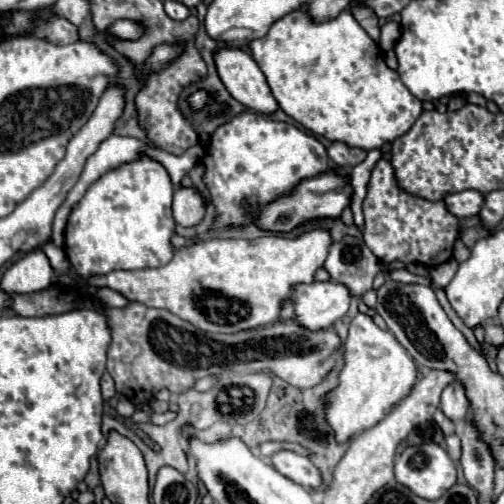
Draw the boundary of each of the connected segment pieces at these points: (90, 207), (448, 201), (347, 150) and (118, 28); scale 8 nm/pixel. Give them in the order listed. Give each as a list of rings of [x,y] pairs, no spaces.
[[[149,158],[135,160],[133,164],[123,164],[121,168],[107,172],[89,186],[87,194],[79,204],[73,206],[67,228],[65,228],[65,254],[77,274],[109,274],[113,270],[137,270],[137,268],[157,268],[173,258],[171,236],[175,234],[175,220],[171,214],[173,184],[169,174],[161,164]]]
[[[463,190],[463,192],[455,192],[443,198],[447,210],[457,216],[457,218],[465,218],[465,216],[477,216],[483,204],[483,194],[477,190]]]
[[[333,142],[333,146],[329,148],[329,158],[343,168],[357,166],[359,162],[365,160],[365,154],[367,152],[363,148],[353,148],[353,146],[347,146],[345,142]]]
[[[117,20],[109,32],[119,40],[137,40],[143,34],[143,28],[131,20]]]

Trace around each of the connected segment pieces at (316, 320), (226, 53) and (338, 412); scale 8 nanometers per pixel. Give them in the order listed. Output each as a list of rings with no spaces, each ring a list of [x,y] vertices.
[[[311,282],[291,286],[295,322],[311,332],[333,326],[349,310],[349,290],[341,284]]]
[[[223,46],[213,52],[213,60],[223,86],[237,102],[261,114],[273,114],[279,108],[261,68],[249,52]]]
[[[357,314],[349,326],[349,334],[343,346],[343,368],[339,372],[339,384],[325,394],[323,412],[331,426],[331,432],[339,444],[349,442],[353,436],[373,428],[381,422],[389,410],[399,404],[417,382],[417,366],[409,352],[389,330],[381,330],[365,314]]]

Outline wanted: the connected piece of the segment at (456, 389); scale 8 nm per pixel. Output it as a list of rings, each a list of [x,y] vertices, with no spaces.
[[[451,382],[441,394],[441,406],[439,408],[455,424],[465,420],[467,412],[469,412],[469,402],[465,400],[465,388],[461,388],[461,384],[457,384],[457,382]]]

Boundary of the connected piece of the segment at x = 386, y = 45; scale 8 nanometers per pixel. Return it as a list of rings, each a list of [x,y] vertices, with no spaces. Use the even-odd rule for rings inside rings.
[[[389,20],[389,22],[381,28],[379,46],[387,52],[387,50],[391,50],[391,48],[395,46],[395,42],[399,40],[399,36],[401,36],[401,28],[399,28],[399,24],[397,24],[395,20]]]

